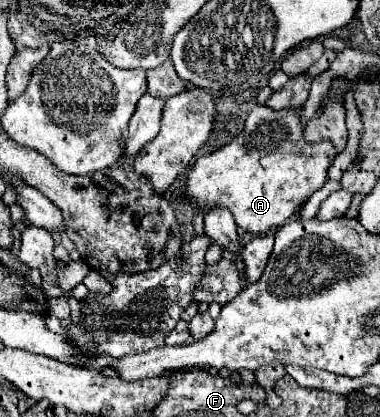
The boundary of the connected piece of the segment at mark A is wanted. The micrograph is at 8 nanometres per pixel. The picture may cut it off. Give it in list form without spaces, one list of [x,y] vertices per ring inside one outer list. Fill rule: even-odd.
[[[256,106],[246,118],[244,130],[230,144],[200,156],[194,162],[194,166],[188,170],[188,178],[184,186],[186,200],[202,212],[208,212],[210,208],[228,208],[236,224],[250,234],[268,234],[280,228],[284,222],[288,222],[290,216],[294,216],[294,212],[298,212],[298,206],[304,200],[308,200],[318,188],[324,186],[328,166],[336,158],[336,150],[332,142],[328,140],[320,144],[304,142],[300,116],[302,110],[280,112],[266,106]]]

